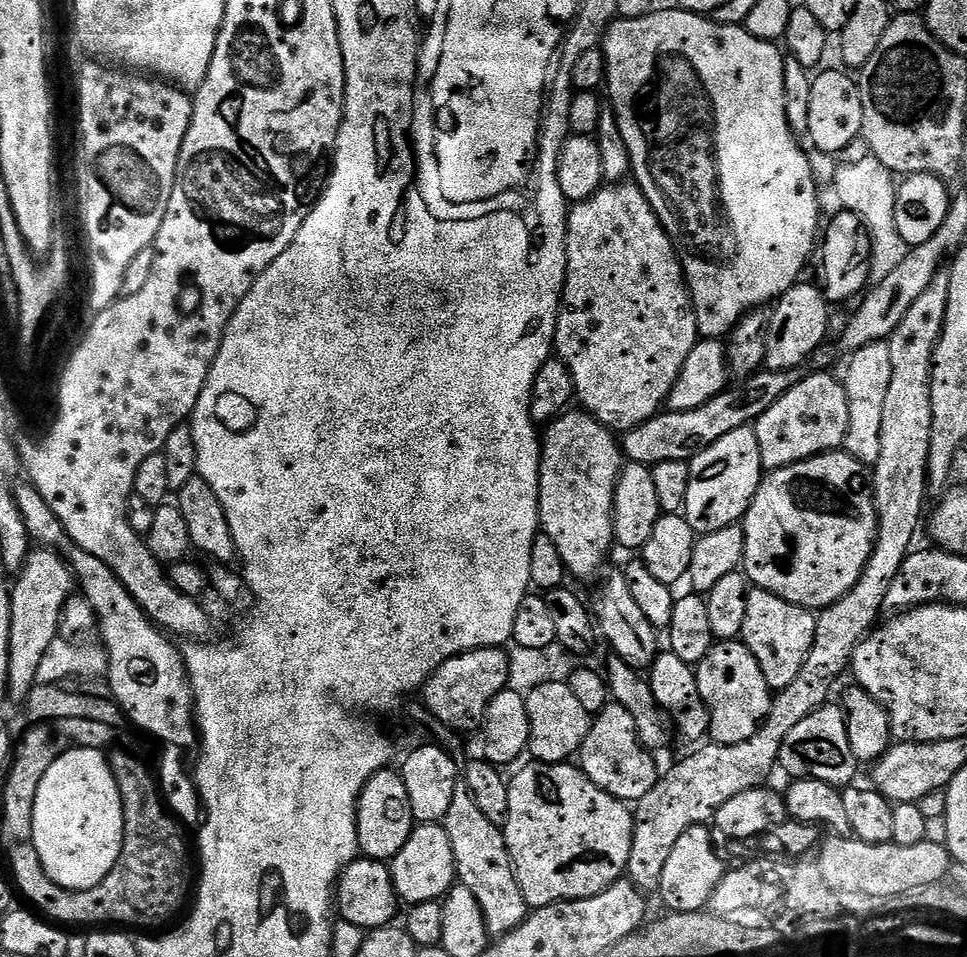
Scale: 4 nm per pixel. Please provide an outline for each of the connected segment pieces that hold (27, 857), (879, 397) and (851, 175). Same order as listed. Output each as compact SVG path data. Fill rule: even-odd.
M128 752L111 753L110 763L114 782L118 782L118 790L122 798L124 811L124 845L118 862L114 862L114 870L85 892L71 892L46 874L42 862L38 858L38 850L31 842L26 844L13 844L7 850L8 864L12 867L10 880L15 891L20 892L29 900L31 907L41 917L55 922L60 926L68 924L96 924L92 926L127 926L132 928L152 928L155 924L164 924L184 904L184 895L188 892L188 848L184 845L184 836L180 833L181 825L170 815L161 791L153 773L140 760L135 760Z
M884 342L871 344L851 353L847 359L848 369L842 375L842 383L850 406L850 426L842 448L858 458L858 462L875 466L882 434L882 410L886 403L886 390L890 390L890 350Z
M871 154L857 166L839 165L832 185L832 190L836 192L841 202L840 206L845 211L855 213L863 221L872 240L869 281L874 284L887 278L895 268L899 267L910 249L908 243L898 234L897 223L894 222L896 189L893 173Z

